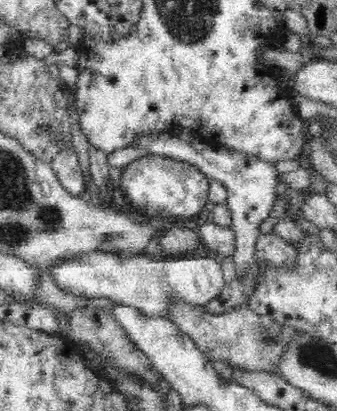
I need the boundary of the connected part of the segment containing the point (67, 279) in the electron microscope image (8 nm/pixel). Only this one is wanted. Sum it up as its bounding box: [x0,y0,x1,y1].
[52,251,226,319]

